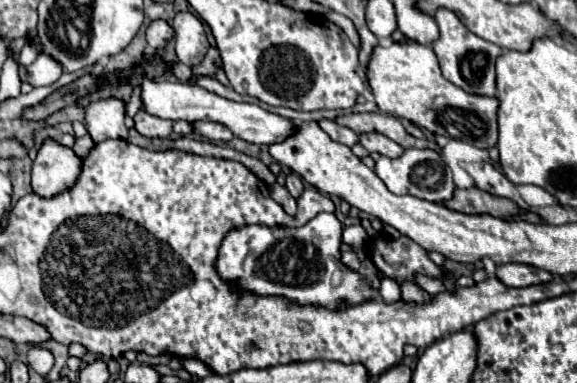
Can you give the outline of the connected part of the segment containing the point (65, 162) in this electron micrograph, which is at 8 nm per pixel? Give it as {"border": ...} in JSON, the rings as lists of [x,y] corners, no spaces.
{"border":[[[46,141],[32,165],[32,189],[42,197],[52,197],[74,183],[82,159],[74,155],[72,149],[58,145],[56,141]]]}

